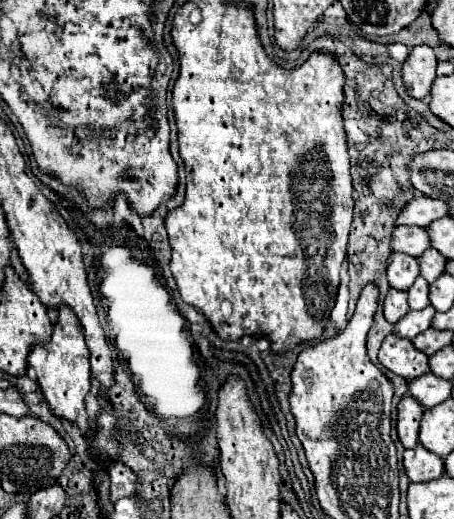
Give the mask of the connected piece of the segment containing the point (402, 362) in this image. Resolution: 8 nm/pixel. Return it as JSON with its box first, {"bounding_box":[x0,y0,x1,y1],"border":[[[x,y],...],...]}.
{"bounding_box":[379,333,429,379],"border":[[[395,333],[387,335],[379,349],[379,365],[393,371],[403,379],[415,379],[429,371],[429,357],[413,347],[409,339],[401,339]]]}

